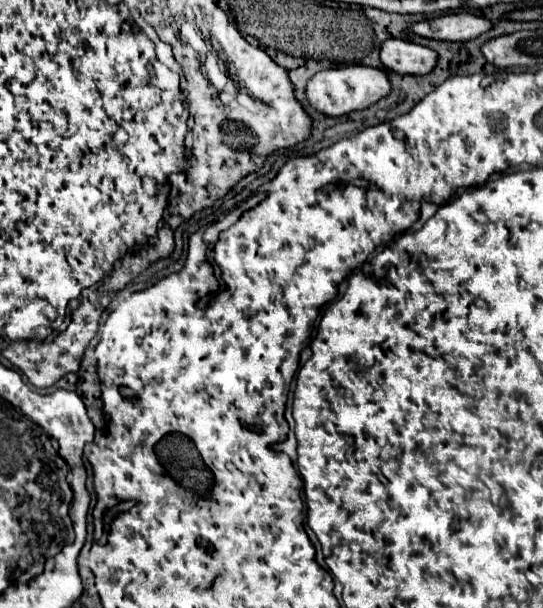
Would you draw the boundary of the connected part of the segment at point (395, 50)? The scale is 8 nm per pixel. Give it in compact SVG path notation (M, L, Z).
M402 39L384 41L380 59L384 67L400 75L428 75L436 67L436 51Z

